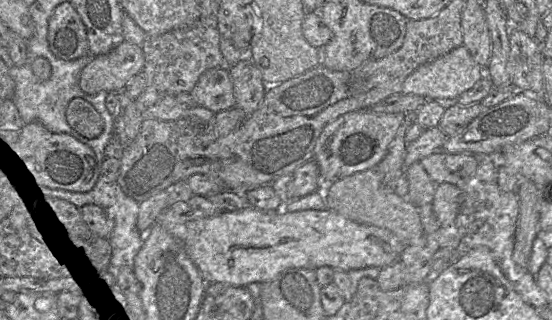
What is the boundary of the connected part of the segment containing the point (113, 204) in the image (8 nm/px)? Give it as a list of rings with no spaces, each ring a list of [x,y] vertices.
[[[100,174],[95,186],[85,193],[35,185],[35,196],[65,199],[80,208],[87,204],[94,204],[101,207],[112,222],[112,230],[108,236],[108,242],[110,244],[110,268],[113,270],[120,267],[133,269],[135,256],[139,252],[147,232],[141,233],[136,226],[139,203],[127,196],[117,181],[110,182]]]

